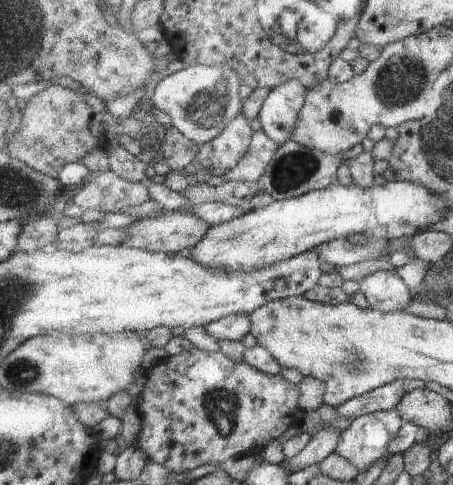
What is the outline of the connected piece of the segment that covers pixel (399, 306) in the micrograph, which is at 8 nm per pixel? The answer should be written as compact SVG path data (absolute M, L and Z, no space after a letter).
M390 271L368 275L359 283L359 290L372 308L385 313L408 310L413 302L404 280Z

